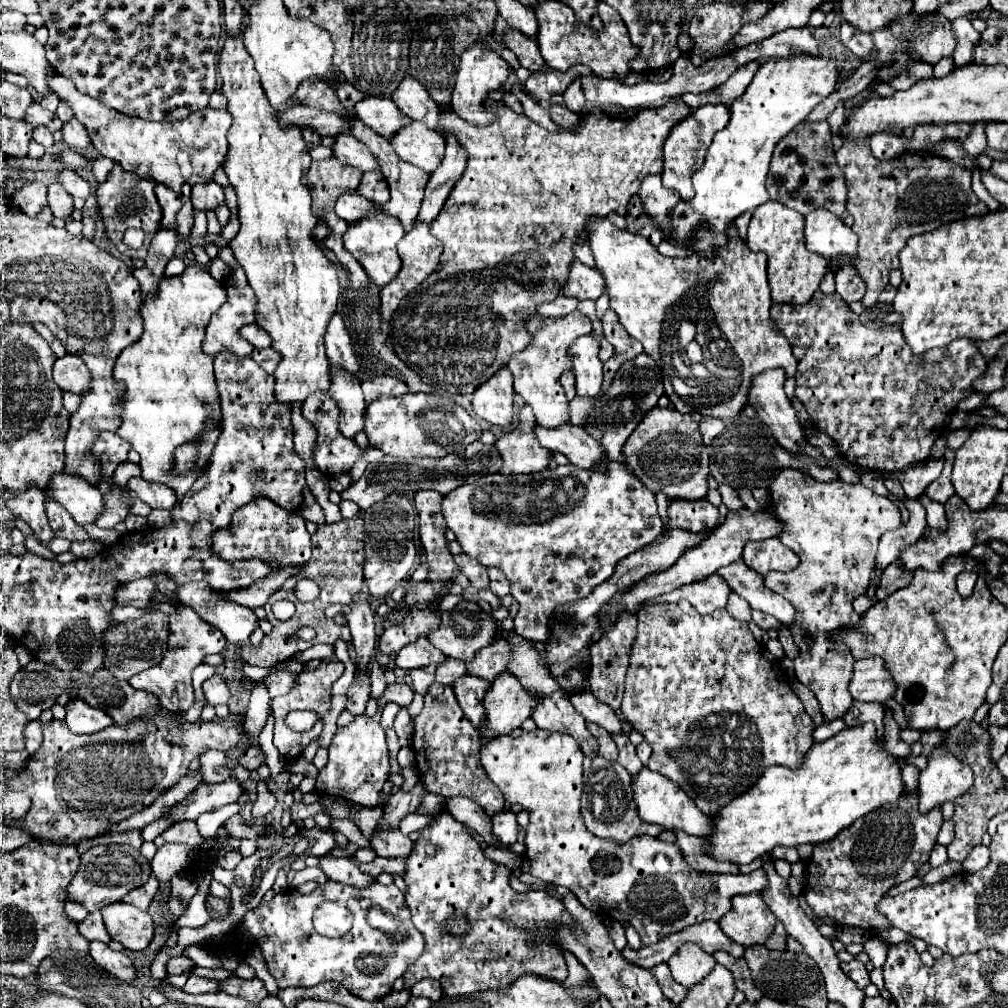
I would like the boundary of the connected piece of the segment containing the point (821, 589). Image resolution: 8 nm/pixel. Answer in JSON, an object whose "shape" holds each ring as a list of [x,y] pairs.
{"shape":[[[789,468],[771,480],[769,494],[771,510],[783,524],[779,540],[799,556],[799,566],[791,572],[769,572],[765,586],[789,600],[799,612],[789,626],[795,646],[799,648],[799,638],[805,632],[813,636],[813,646],[807,648],[803,644],[799,656],[793,660],[797,680],[817,696],[827,722],[843,718],[853,704],[847,686],[855,658],[845,644],[831,640],[831,632],[859,624],[861,616],[855,614],[853,600],[867,592],[879,536],[903,524],[901,510],[895,502],[875,494],[863,484],[847,484],[841,480],[823,484]]]}

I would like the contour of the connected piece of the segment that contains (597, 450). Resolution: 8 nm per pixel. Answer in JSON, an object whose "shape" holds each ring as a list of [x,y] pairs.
{"shape":[[[567,424],[557,430],[547,430],[537,426],[535,436],[545,448],[565,454],[571,460],[571,464],[579,468],[601,470],[599,464],[609,462],[609,456],[607,452],[603,452],[603,446],[599,444],[599,440],[595,440],[583,428]]]}

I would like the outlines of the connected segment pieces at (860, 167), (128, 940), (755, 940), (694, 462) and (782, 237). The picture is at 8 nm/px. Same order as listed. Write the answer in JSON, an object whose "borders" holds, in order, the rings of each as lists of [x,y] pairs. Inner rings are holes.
{"borders":[[[[859,140],[859,144],[843,142],[835,156],[841,170],[845,170],[849,188],[847,212],[853,214],[855,224],[851,228],[859,236],[859,250],[851,264],[857,266],[859,276],[867,284],[867,294],[863,298],[865,306],[877,304],[877,296],[889,284],[891,270],[899,268],[899,252],[909,236],[931,232],[943,222],[955,218],[961,220],[989,212],[987,204],[981,202],[971,190],[971,170],[927,150],[907,150],[895,160],[879,162],[871,156],[867,140]],[[951,180],[959,182],[951,184]],[[935,182],[939,182],[939,188],[931,188]],[[913,194],[923,194],[921,204],[909,202],[909,196]]],[[[119,902],[101,910],[109,936],[121,942],[127,950],[141,952],[151,944],[153,920],[147,912]]],[[[755,892],[739,894],[733,898],[733,908],[721,918],[721,930],[739,946],[749,948],[765,944],[775,928],[777,918],[765,906],[763,898]]],[[[671,406],[657,408],[657,420],[653,424],[639,422],[623,446],[623,456],[627,468],[631,468],[653,494],[665,492],[669,500],[703,500],[709,494],[709,454],[701,440],[699,424],[689,414],[681,414]]],[[[779,202],[761,204],[749,222],[747,246],[755,252],[765,252],[769,258],[769,286],[771,298],[777,304],[807,304],[815,290],[819,288],[821,278],[825,276],[825,260],[817,254],[807,252],[803,240],[803,224],[805,216],[789,210]]]]}

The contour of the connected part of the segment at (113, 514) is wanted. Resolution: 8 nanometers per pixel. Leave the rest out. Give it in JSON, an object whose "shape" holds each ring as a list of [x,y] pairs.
{"shape":[[[111,490],[105,496],[105,510],[97,520],[97,526],[101,528],[115,528],[115,524],[123,522],[129,514],[129,506],[121,502],[121,492],[119,490]]]}

